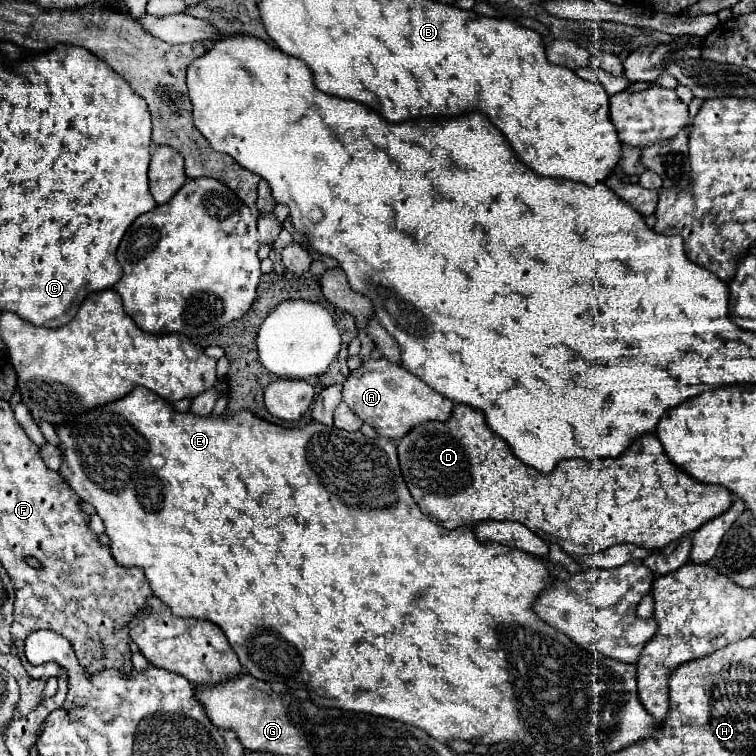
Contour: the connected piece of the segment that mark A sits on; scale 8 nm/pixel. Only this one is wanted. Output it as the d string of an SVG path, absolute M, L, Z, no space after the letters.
M368 360L358 370L350 372L344 390L344 402L350 406L354 414L358 414L366 424L370 424L378 436L386 436L392 440L400 440L414 426L430 420L448 420L452 414L454 402L446 396L434 392L426 382L418 380L418 376L410 374L400 364L390 364L388 360Z

